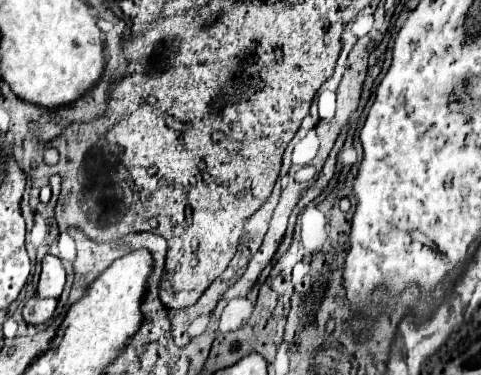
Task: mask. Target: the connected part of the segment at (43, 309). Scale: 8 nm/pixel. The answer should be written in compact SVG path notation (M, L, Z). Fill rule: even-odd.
M33 296L33 298L27 300L27 304L23 308L23 318L25 318L27 324L41 326L41 324L45 324L53 316L55 308L57 308L57 300Z

